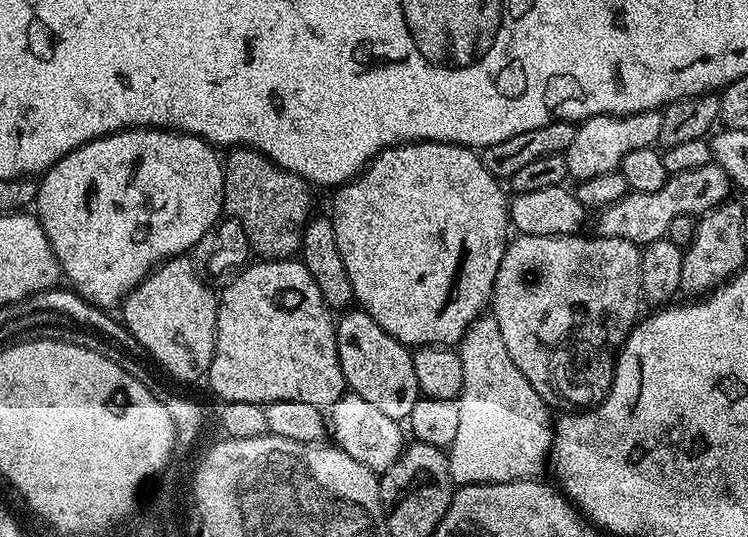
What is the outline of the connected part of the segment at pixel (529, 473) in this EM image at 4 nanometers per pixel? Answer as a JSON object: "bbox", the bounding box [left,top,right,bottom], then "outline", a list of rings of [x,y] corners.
{"bbox":[447,314,554,485],"outline":[[[481,314],[466,330],[458,345],[462,358],[464,385],[458,397],[458,430],[452,447],[447,449],[448,469],[457,485],[505,484],[515,480],[531,480],[539,477],[544,464],[549,463],[554,435],[554,416],[548,413],[549,405],[526,382],[525,374],[518,370],[502,342],[498,322],[492,314]]]}

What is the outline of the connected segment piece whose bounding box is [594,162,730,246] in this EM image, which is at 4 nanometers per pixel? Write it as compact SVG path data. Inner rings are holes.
M715 162L706 166L698 166L696 170L673 172L662 186L662 190L650 190L649 192L630 190L618 202L599 209L597 216L600 217L596 220L595 235L624 238L639 246L665 239L670 222L674 218L703 216L711 208L717 208L719 204L729 199L728 188L730 189L728 176L722 170L722 166Z

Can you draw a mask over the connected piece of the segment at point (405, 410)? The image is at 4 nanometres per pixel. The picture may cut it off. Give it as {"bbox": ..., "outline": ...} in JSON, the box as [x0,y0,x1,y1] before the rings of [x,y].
{"bbox":[335,310,422,421],"outline":[[[348,310],[335,321],[338,362],[342,366],[345,385],[366,398],[377,410],[390,418],[407,421],[410,410],[422,399],[418,377],[414,375],[414,362],[409,345],[398,342],[370,314],[363,310]]]}

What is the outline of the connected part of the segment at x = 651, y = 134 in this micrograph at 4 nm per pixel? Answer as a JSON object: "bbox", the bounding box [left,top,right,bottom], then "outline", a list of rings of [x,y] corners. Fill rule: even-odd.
{"bbox":[563,111,662,182],"outline":[[[659,111],[639,112],[629,116],[591,116],[589,120],[579,121],[574,142],[570,142],[567,152],[563,153],[564,165],[568,168],[569,177],[579,182],[586,178],[594,178],[594,174],[606,174],[619,169],[622,158],[630,154],[630,150],[642,150],[653,147],[657,143],[659,130],[662,127],[662,116]]]}

